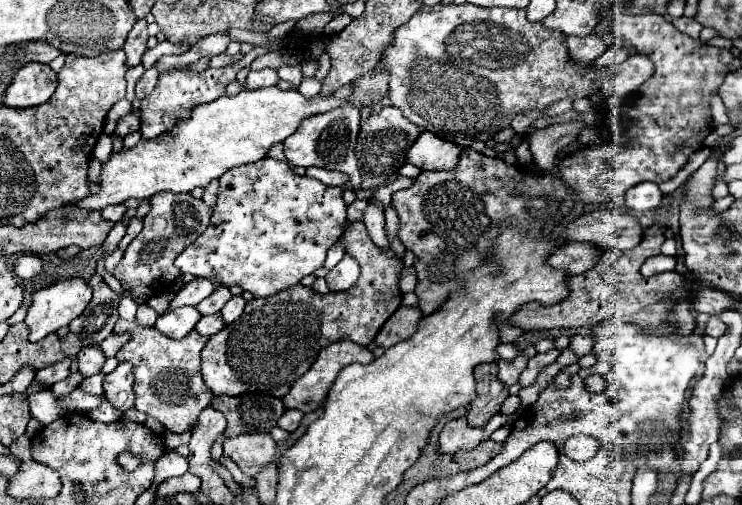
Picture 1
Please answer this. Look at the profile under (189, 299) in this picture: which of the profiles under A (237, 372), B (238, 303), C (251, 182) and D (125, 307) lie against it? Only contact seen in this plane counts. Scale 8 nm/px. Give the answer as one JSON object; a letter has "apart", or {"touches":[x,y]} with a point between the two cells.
{"A":"apart","B":"apart","C":{"touches":[207,279]},"D":"apart"}

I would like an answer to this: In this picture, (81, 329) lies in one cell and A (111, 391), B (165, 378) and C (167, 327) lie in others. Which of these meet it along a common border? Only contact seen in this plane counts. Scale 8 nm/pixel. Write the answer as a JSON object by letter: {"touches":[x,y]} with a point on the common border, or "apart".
{"A":"apart","B":{"touches":[114,324]},"C":"apart"}

